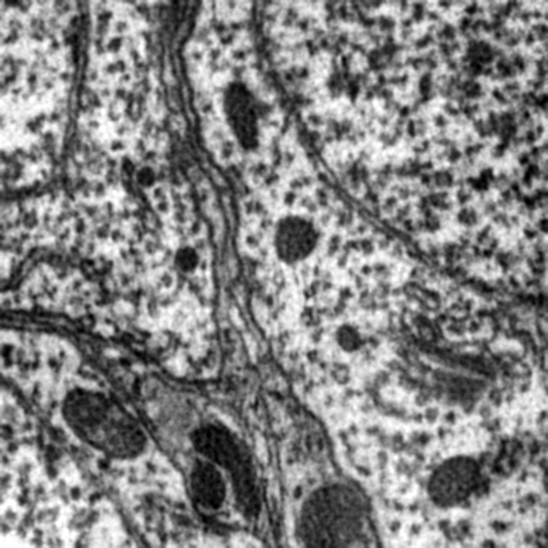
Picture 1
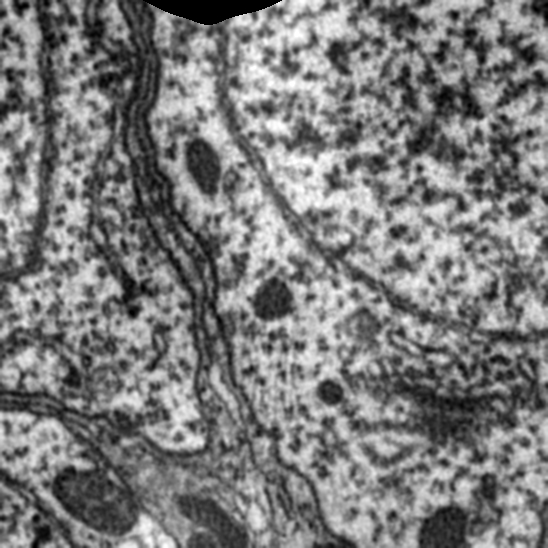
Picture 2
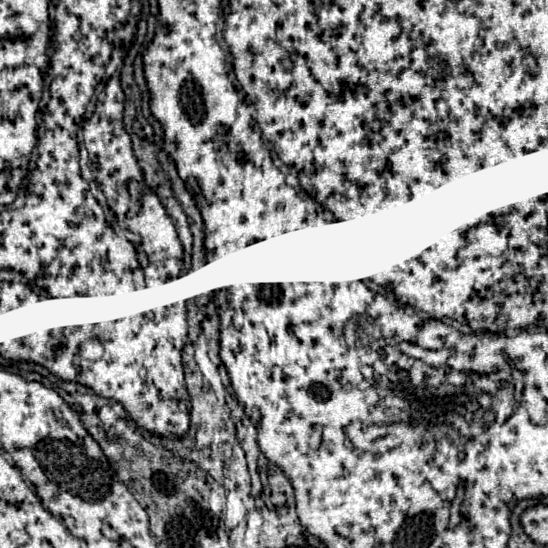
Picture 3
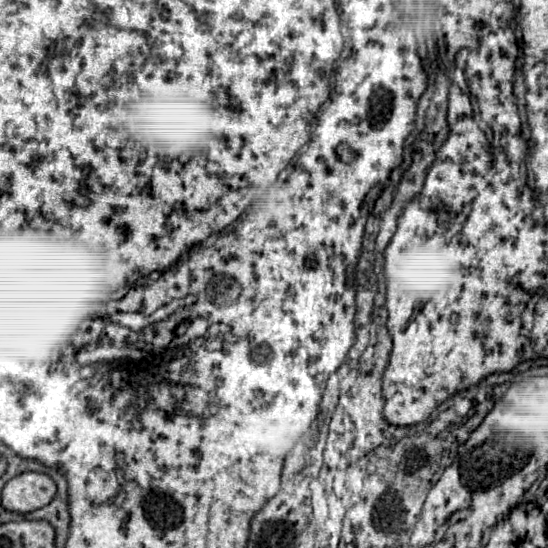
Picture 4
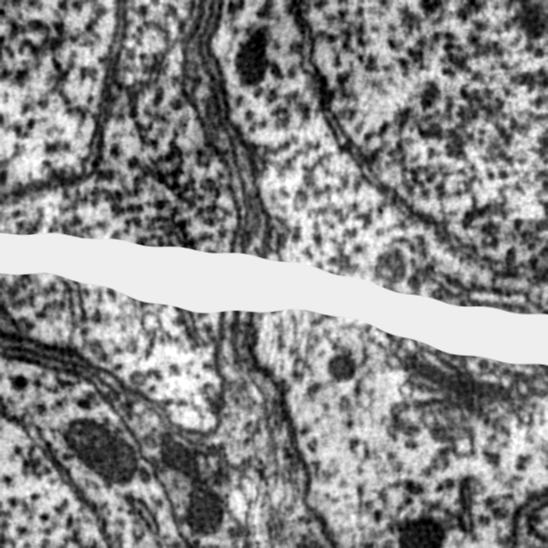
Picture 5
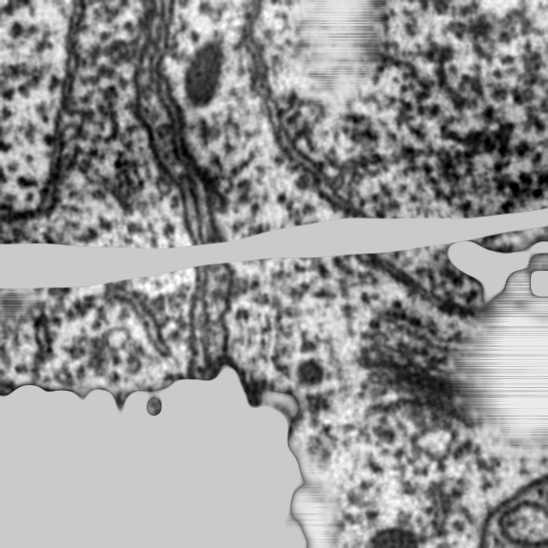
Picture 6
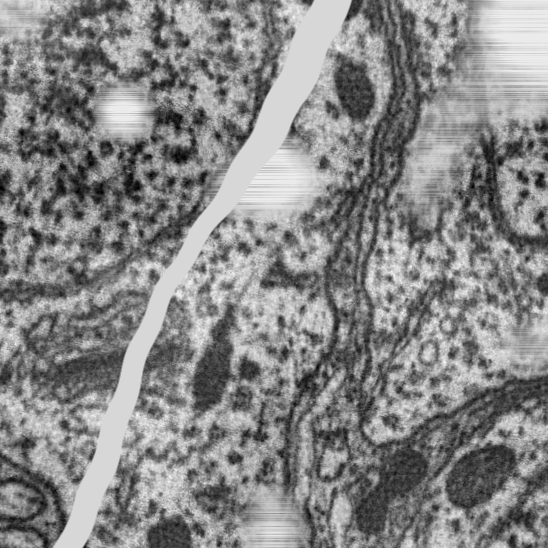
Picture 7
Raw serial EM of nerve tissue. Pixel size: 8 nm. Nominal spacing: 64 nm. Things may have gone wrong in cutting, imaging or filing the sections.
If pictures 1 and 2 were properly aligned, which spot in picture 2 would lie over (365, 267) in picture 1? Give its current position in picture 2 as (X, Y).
(342, 322)

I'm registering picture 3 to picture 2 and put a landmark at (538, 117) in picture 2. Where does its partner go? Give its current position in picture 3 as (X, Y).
(531, 89)

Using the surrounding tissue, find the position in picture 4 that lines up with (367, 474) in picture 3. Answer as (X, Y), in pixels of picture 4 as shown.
(208, 441)

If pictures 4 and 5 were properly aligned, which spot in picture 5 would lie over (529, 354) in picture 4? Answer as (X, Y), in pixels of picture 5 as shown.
(74, 347)

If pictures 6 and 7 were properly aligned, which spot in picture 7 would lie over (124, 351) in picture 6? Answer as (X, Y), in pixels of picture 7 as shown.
(440, 341)

